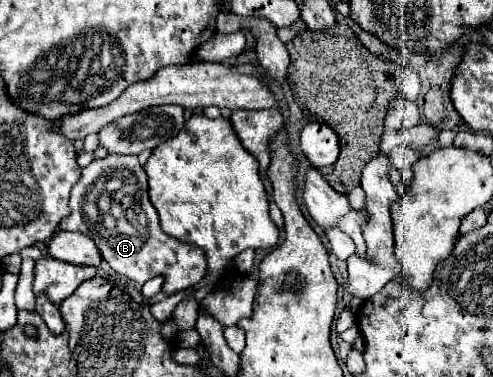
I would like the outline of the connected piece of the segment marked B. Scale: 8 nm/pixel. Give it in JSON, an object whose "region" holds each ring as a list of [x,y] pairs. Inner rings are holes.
{"region":[[[106,155],[84,167],[82,177],[70,195],[70,215],[60,221],[60,229],[86,233],[100,249],[102,259],[108,261],[116,273],[138,285],[144,285],[158,275],[164,277],[166,291],[162,293],[166,295],[196,287],[208,275],[206,255],[200,247],[170,239],[160,229],[158,213],[148,199],[148,175],[134,155]],[[110,179],[120,179],[120,189]],[[114,203],[124,209],[124,219],[120,221],[126,221],[128,225],[120,225],[110,213]]]}

